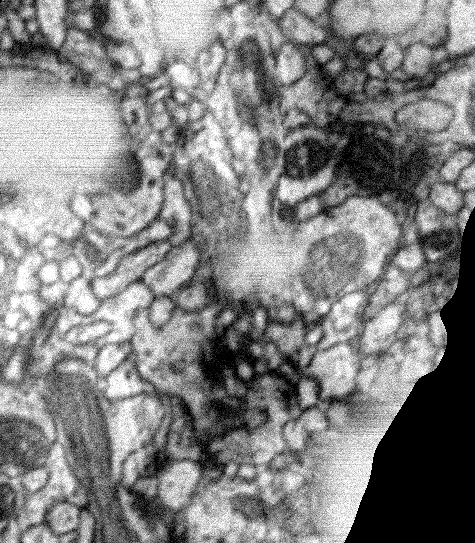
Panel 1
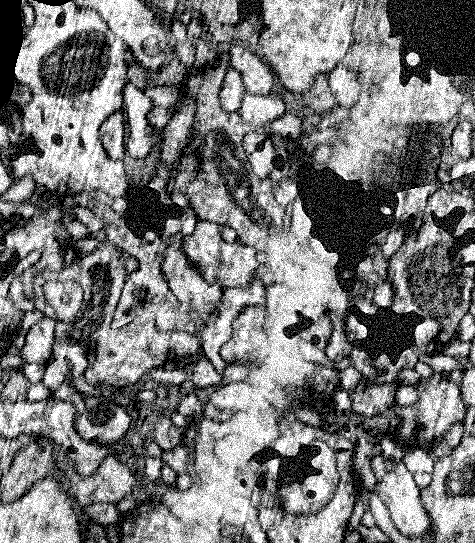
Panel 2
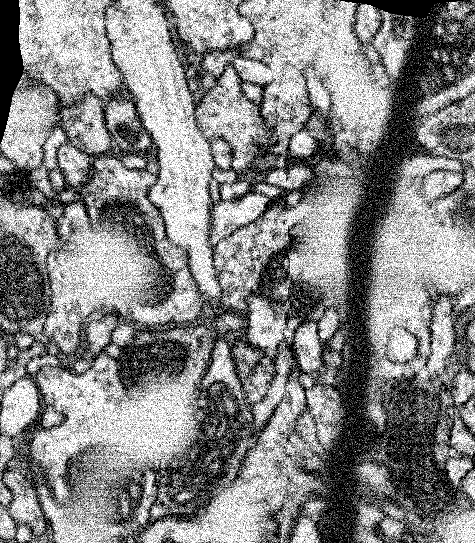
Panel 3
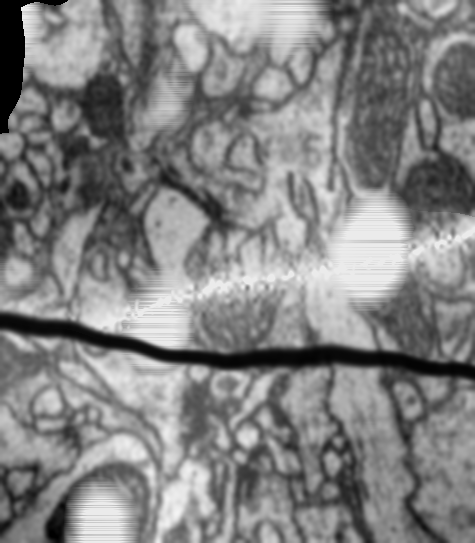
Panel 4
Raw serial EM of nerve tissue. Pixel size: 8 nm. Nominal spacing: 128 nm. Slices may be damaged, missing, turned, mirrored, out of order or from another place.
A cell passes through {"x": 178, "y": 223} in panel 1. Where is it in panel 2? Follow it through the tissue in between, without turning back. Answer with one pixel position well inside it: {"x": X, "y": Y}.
{"x": 186, "y": 282}

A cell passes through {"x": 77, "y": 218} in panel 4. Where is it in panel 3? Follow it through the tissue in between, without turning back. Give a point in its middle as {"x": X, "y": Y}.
{"x": 443, "y": 342}

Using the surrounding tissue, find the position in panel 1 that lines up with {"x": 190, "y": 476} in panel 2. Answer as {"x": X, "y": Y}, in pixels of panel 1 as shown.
{"x": 30, "y": 349}

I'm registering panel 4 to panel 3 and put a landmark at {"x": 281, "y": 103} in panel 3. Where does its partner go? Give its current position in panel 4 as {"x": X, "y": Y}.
{"x": 270, "y": 476}

